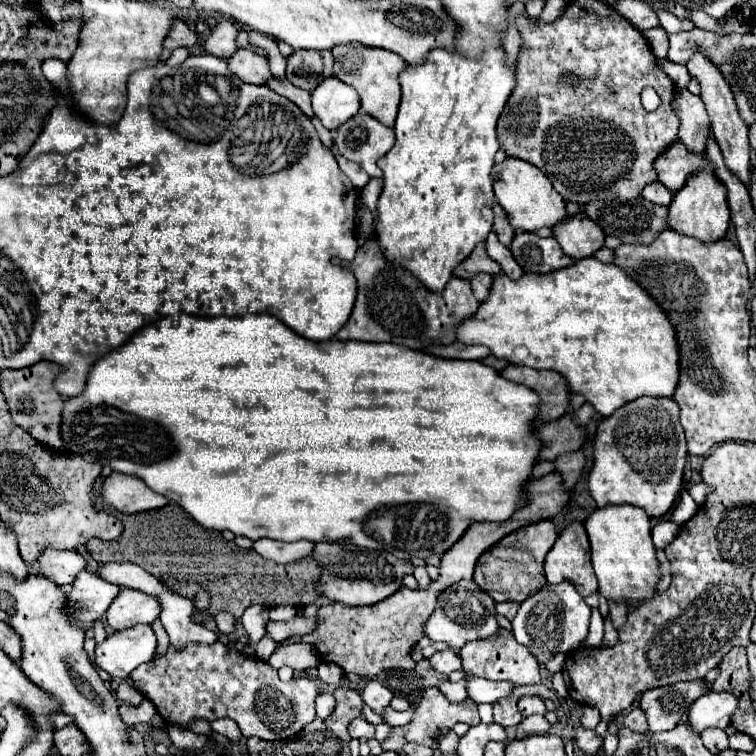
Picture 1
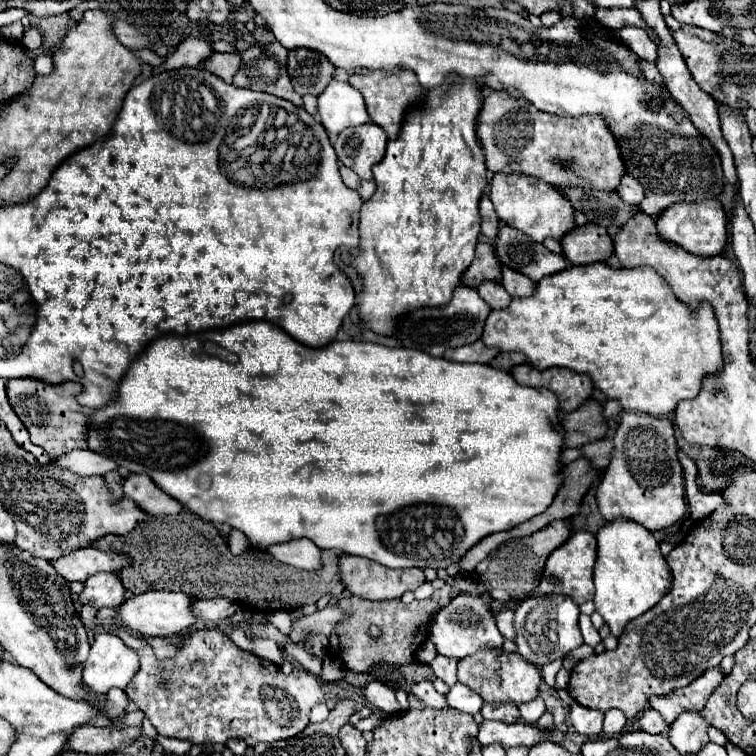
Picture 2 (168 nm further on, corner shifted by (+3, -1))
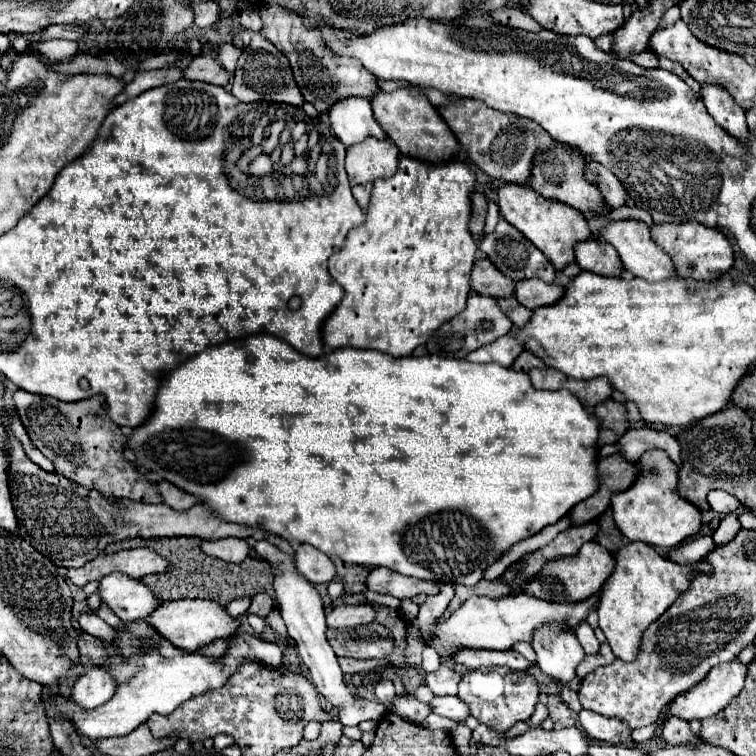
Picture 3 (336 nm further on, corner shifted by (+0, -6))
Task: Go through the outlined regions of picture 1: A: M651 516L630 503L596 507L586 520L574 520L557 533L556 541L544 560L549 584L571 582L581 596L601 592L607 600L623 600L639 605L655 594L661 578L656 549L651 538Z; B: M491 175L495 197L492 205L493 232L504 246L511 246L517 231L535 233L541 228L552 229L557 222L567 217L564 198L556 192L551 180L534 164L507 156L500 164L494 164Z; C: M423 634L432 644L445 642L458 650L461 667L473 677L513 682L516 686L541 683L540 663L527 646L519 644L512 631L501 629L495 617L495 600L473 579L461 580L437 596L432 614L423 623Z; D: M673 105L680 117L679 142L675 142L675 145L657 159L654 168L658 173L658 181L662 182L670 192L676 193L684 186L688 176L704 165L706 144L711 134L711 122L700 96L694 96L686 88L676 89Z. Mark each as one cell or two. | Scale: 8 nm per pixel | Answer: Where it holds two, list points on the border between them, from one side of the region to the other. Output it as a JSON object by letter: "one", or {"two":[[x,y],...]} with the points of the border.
{"A":{"two":[[583,522],[589,543],[590,562],[595,573],[598,590]]},"B":{"two":[[495,203],[503,209],[509,224],[516,231]]},"C":{"two":[[500,628],[485,638],[468,641],[458,650]]},"D":{"two":[[679,142],[689,150],[704,153]]}}

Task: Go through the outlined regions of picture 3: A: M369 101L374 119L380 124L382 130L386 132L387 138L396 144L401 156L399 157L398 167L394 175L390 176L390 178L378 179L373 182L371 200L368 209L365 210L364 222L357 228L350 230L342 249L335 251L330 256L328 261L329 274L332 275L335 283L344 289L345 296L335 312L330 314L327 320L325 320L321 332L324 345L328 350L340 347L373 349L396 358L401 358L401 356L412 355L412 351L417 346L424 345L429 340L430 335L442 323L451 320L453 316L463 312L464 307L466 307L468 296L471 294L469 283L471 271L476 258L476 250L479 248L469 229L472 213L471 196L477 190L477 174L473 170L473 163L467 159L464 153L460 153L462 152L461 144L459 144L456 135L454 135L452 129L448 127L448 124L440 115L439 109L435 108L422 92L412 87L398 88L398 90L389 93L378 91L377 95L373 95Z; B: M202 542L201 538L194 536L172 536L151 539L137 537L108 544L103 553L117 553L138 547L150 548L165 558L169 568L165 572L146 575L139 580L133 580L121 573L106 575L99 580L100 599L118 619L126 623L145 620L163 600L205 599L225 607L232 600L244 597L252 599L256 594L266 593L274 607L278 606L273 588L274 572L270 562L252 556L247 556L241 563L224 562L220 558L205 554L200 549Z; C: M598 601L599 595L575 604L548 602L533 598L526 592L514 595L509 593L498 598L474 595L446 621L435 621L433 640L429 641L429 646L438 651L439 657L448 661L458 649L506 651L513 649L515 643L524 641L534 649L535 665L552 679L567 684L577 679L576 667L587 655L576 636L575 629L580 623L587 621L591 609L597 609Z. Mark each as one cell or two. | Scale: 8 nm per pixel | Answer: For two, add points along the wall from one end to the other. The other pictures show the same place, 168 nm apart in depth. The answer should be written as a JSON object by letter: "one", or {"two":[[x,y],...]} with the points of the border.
{"A":{"two":[[460,153],[436,162],[418,159],[409,155],[401,155]]},"B":{"two":[[138,581],[143,583],[160,601]]},"C":{"two":[[574,629],[559,622],[551,622],[539,627],[531,635],[529,643]]}}

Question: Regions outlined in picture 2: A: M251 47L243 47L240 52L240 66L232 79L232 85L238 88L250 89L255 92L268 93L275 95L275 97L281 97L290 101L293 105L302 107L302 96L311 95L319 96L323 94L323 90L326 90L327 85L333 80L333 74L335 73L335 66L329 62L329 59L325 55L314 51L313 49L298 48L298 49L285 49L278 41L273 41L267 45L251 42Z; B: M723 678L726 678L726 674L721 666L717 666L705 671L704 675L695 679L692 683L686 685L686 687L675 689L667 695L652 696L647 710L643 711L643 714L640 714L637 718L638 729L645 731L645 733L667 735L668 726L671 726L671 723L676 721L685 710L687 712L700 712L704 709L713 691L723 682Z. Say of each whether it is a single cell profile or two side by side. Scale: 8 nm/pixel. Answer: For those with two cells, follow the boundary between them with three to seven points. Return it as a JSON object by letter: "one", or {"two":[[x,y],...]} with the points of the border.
{"A":{"two":[[288,50],[285,65],[286,71],[290,83],[301,96]]},"B":{"two":[[649,707],[654,708],[668,725]]}}

